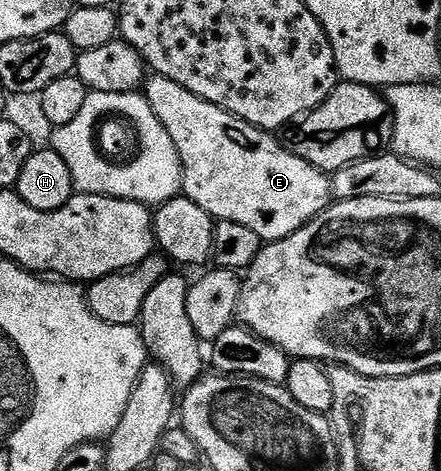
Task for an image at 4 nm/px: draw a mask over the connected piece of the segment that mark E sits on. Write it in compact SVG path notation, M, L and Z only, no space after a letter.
M150 75L144 81L143 95L179 150L183 194L195 202L195 206L203 206L214 221L239 222L239 226L255 230L262 242L272 242L295 234L295 230L310 224L329 207L333 200L330 177L320 168L288 152L276 135L243 122L235 114L191 94L191 90L179 86L179 82L171 82L166 76Z

